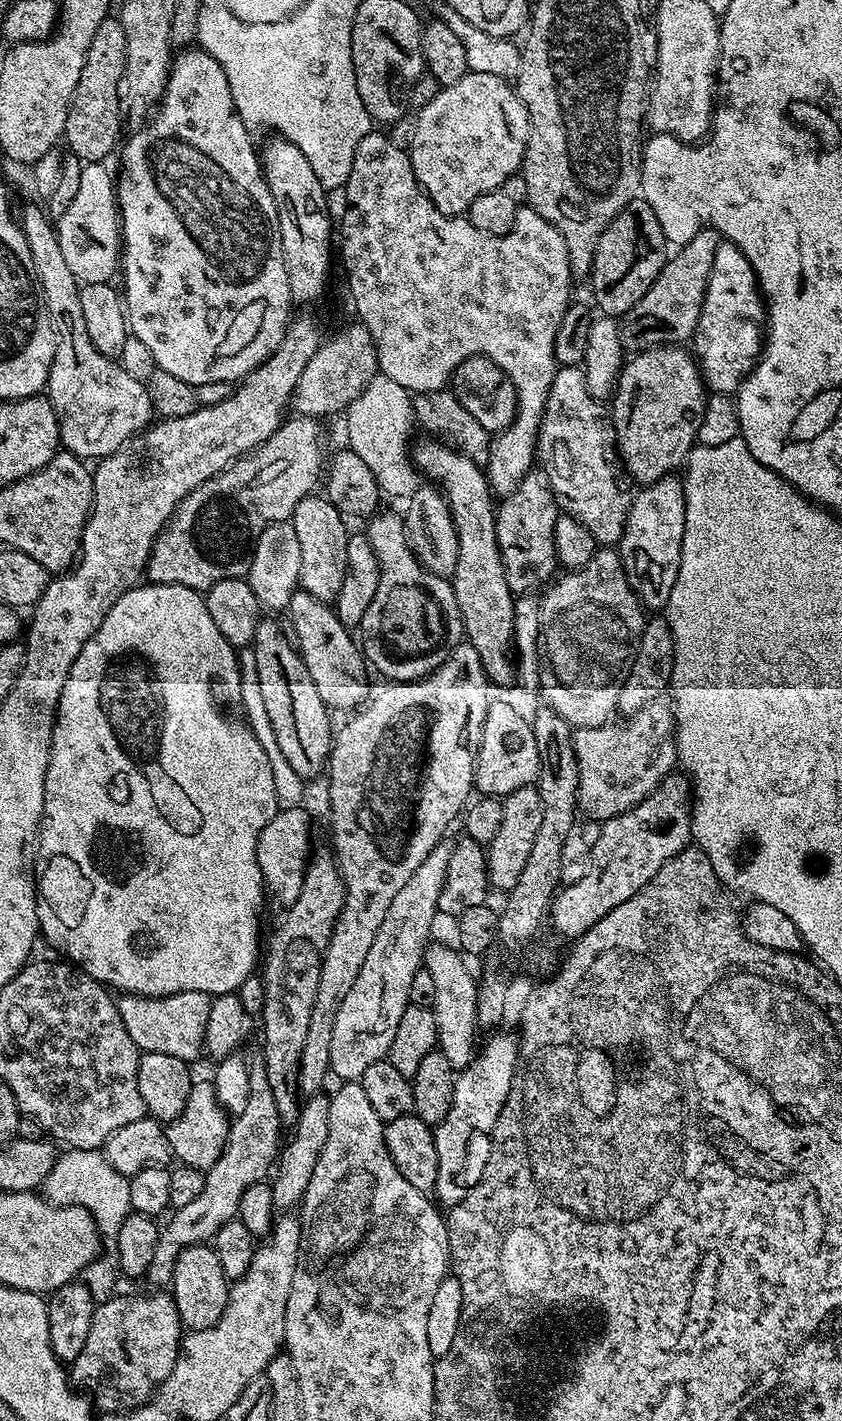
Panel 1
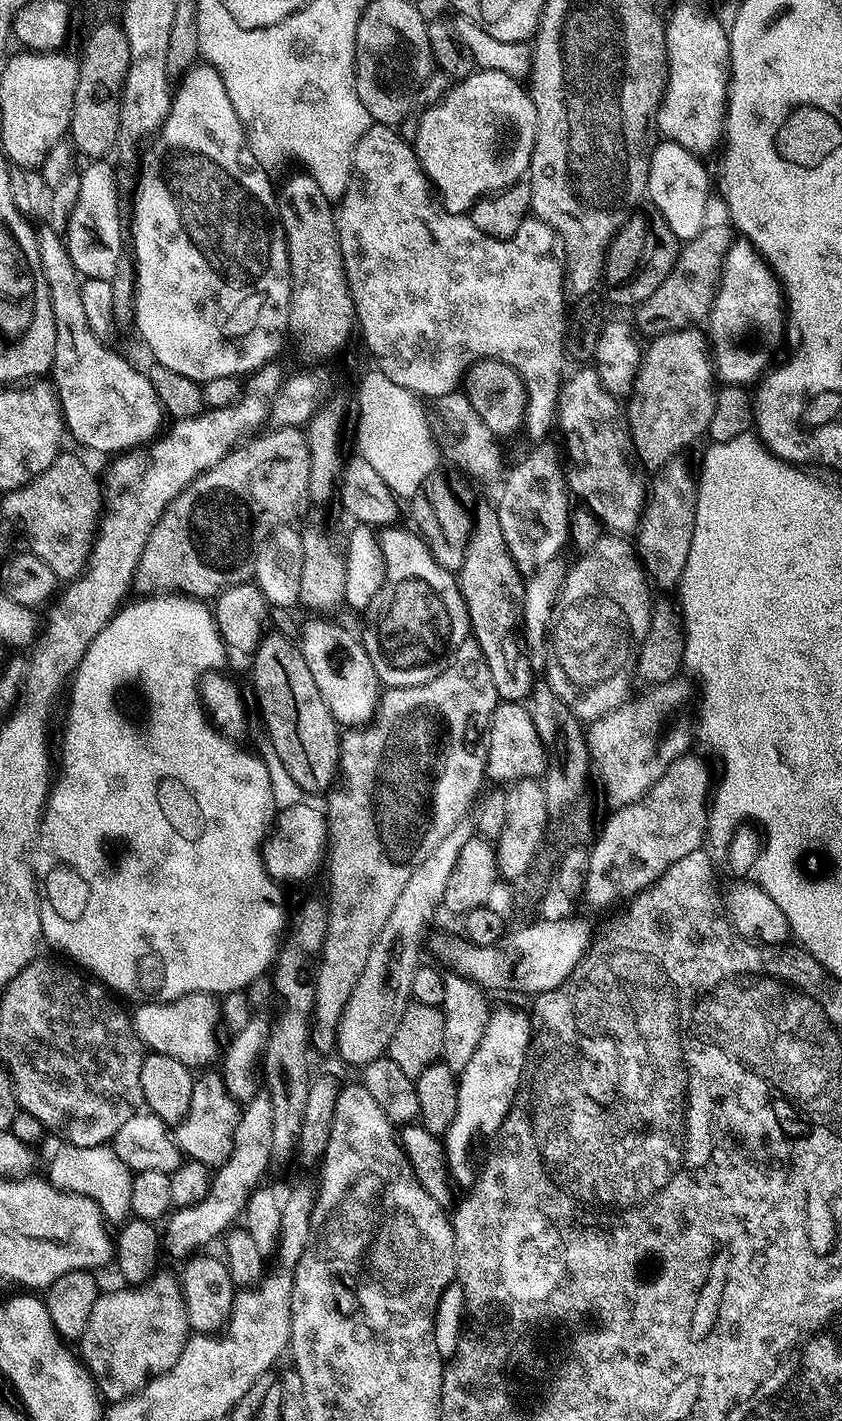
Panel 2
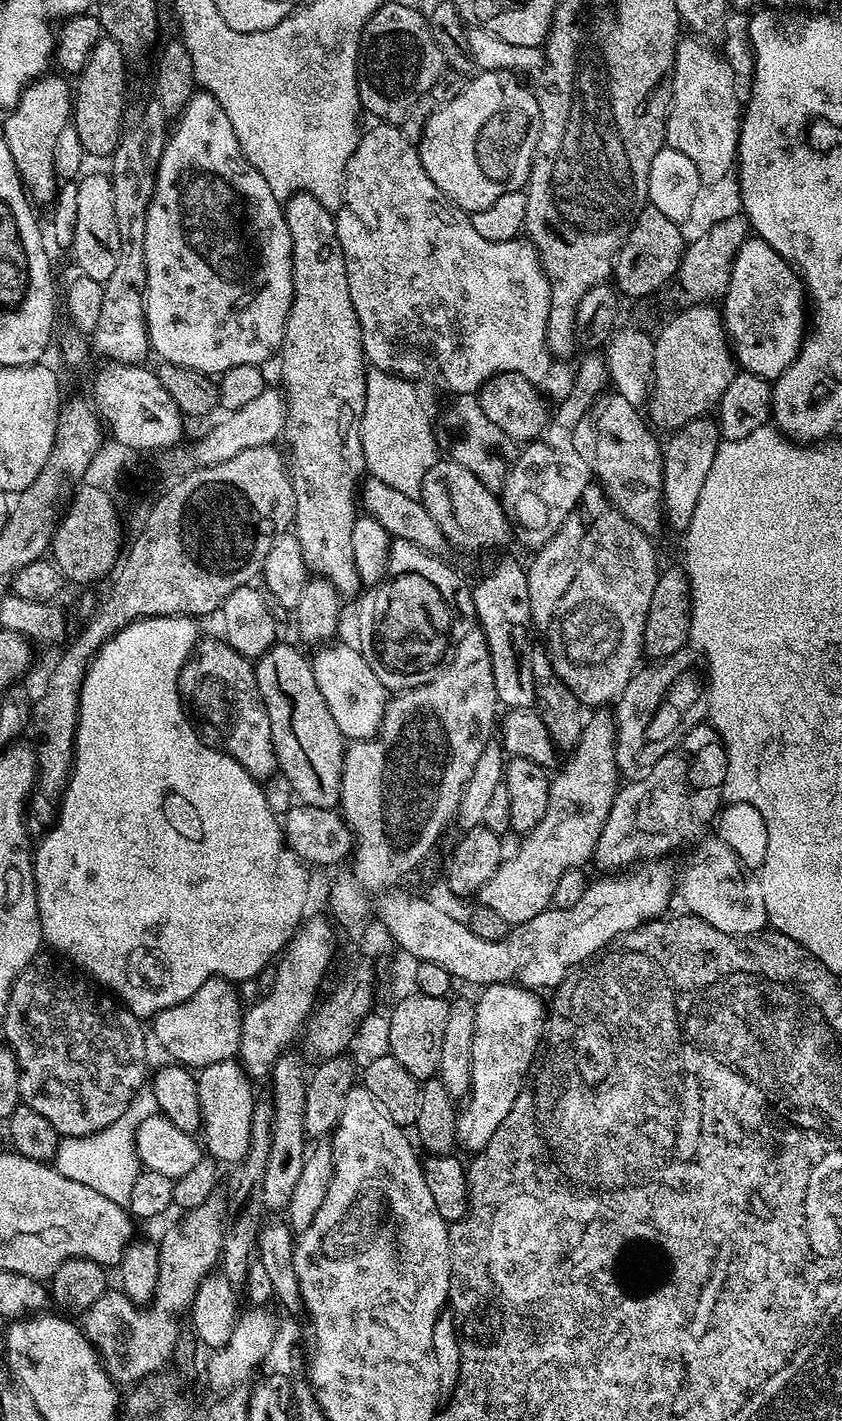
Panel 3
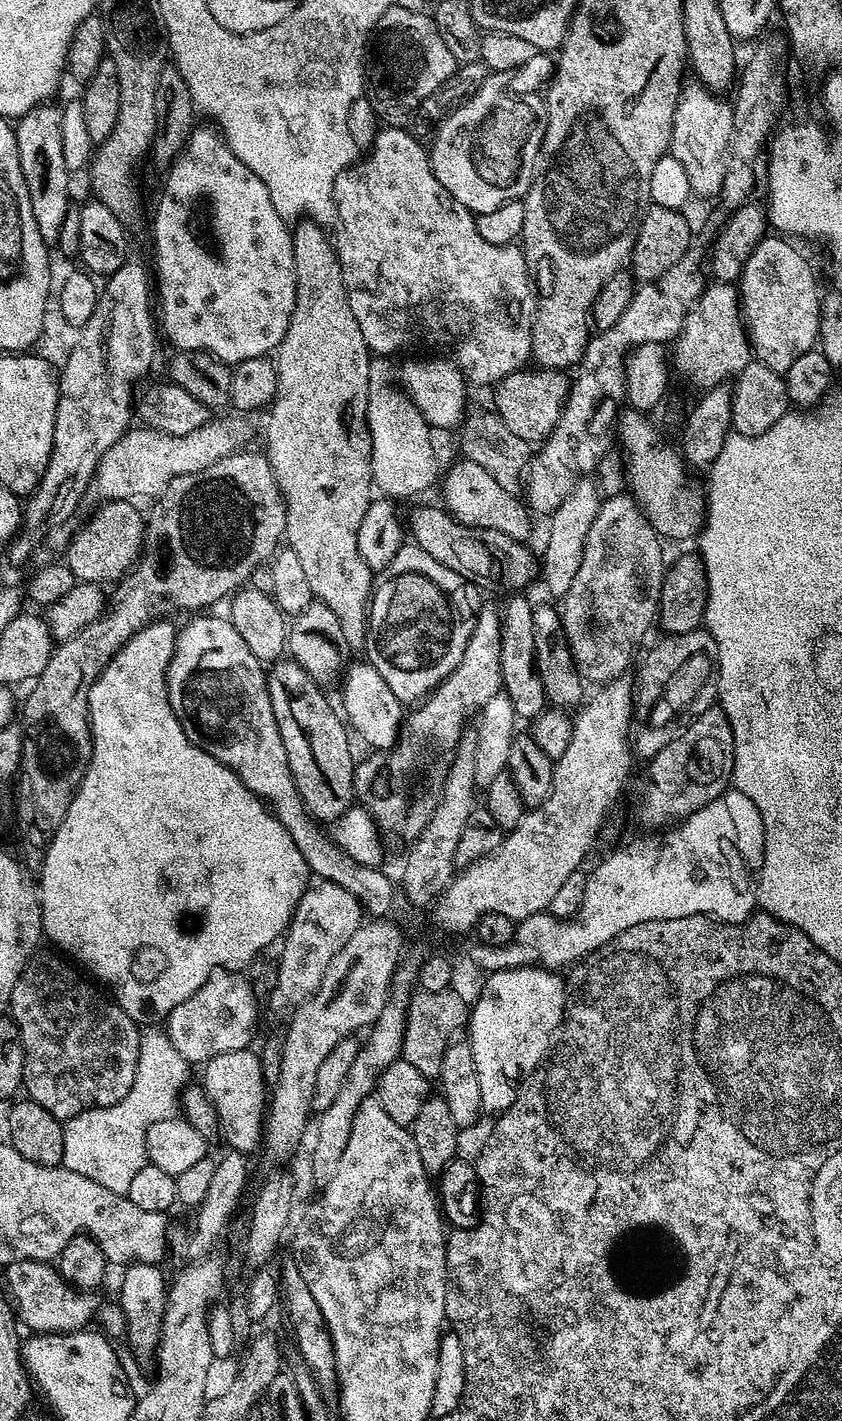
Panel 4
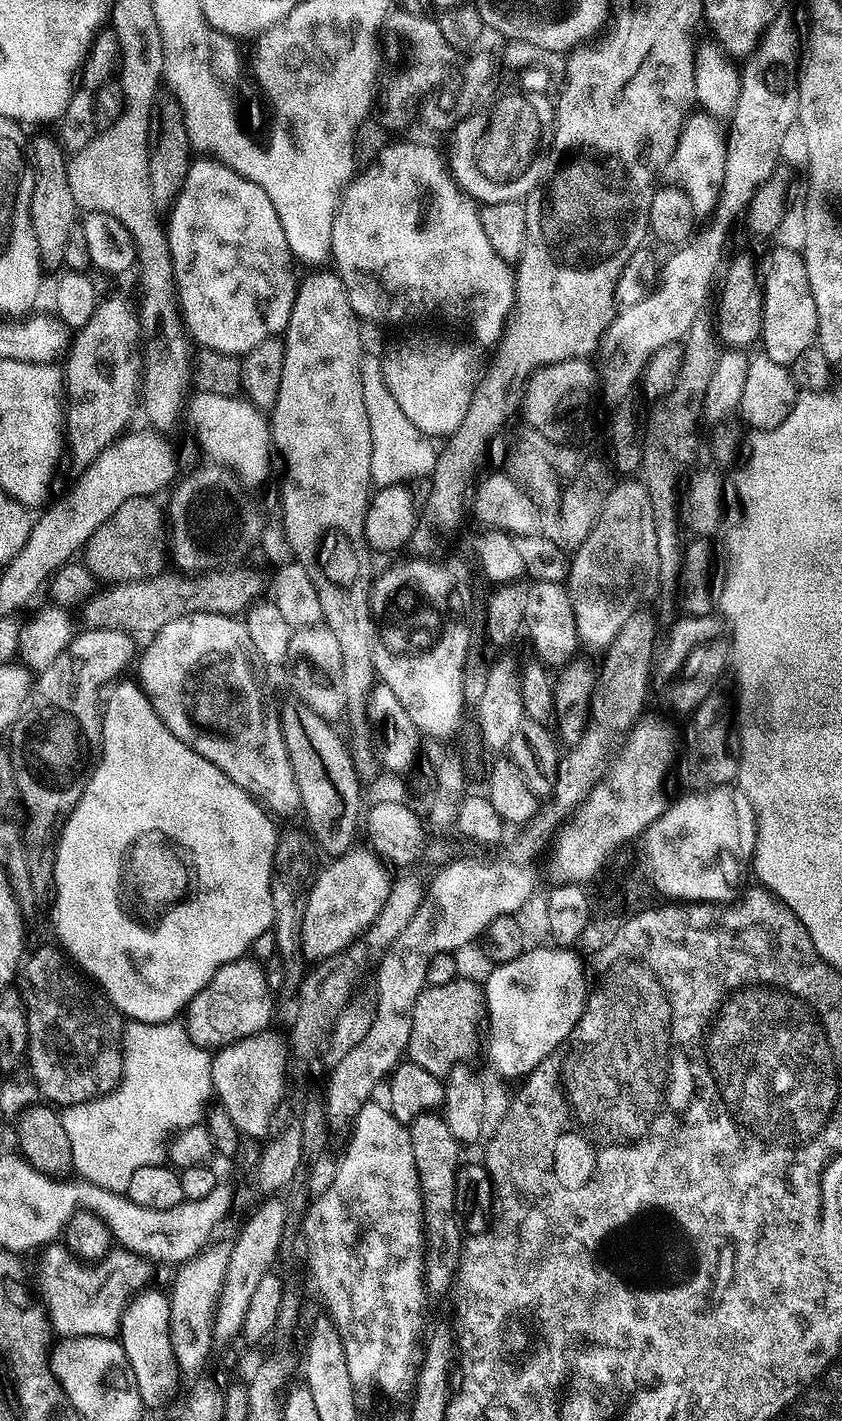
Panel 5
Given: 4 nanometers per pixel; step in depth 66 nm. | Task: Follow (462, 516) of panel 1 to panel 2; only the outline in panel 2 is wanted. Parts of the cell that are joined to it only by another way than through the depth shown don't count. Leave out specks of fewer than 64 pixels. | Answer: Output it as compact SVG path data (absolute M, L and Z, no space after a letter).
M491 503L480 504L474 508L474 531L468 537L468 545L464 547L464 561L458 573L460 593L466 602L470 636L477 640L481 652L486 658L494 680L494 689L499 699L504 702L524 702L532 695L532 664L529 653L522 643L522 605L524 603L525 577L514 566L514 558L510 558L510 550L506 550L506 538L502 538L502 526L498 526L498 514Z

